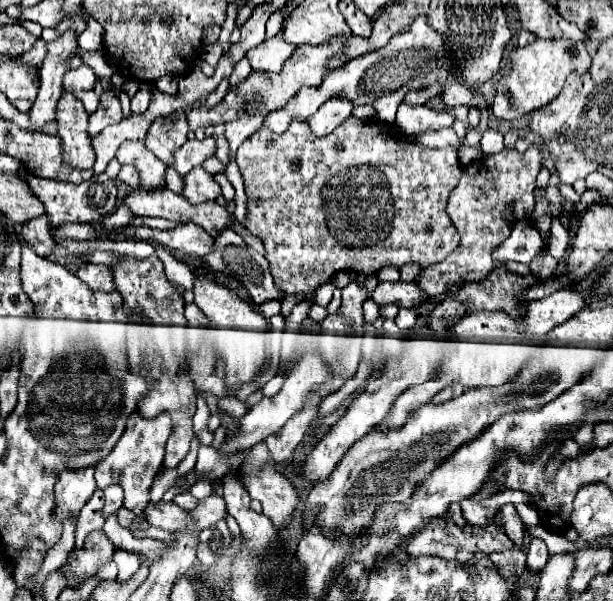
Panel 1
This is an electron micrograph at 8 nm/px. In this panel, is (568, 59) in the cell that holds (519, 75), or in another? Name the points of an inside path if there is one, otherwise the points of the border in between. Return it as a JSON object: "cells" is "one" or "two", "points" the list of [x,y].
{"cells":"one","points":[[543,74]]}

